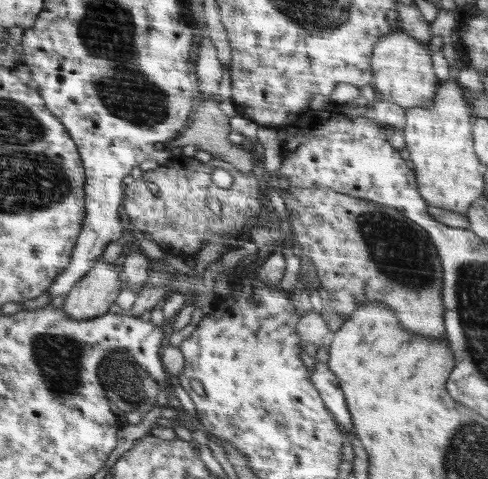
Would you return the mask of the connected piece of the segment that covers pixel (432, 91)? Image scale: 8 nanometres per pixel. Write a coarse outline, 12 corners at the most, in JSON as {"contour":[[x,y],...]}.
{"contour":[[402,29],[371,55],[372,86],[404,110],[426,107],[432,52]]}

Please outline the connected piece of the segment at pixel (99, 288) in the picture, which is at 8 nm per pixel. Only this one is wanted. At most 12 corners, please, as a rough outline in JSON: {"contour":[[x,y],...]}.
{"contour":[[100,256],[65,296],[66,315],[110,312],[126,276]]}

